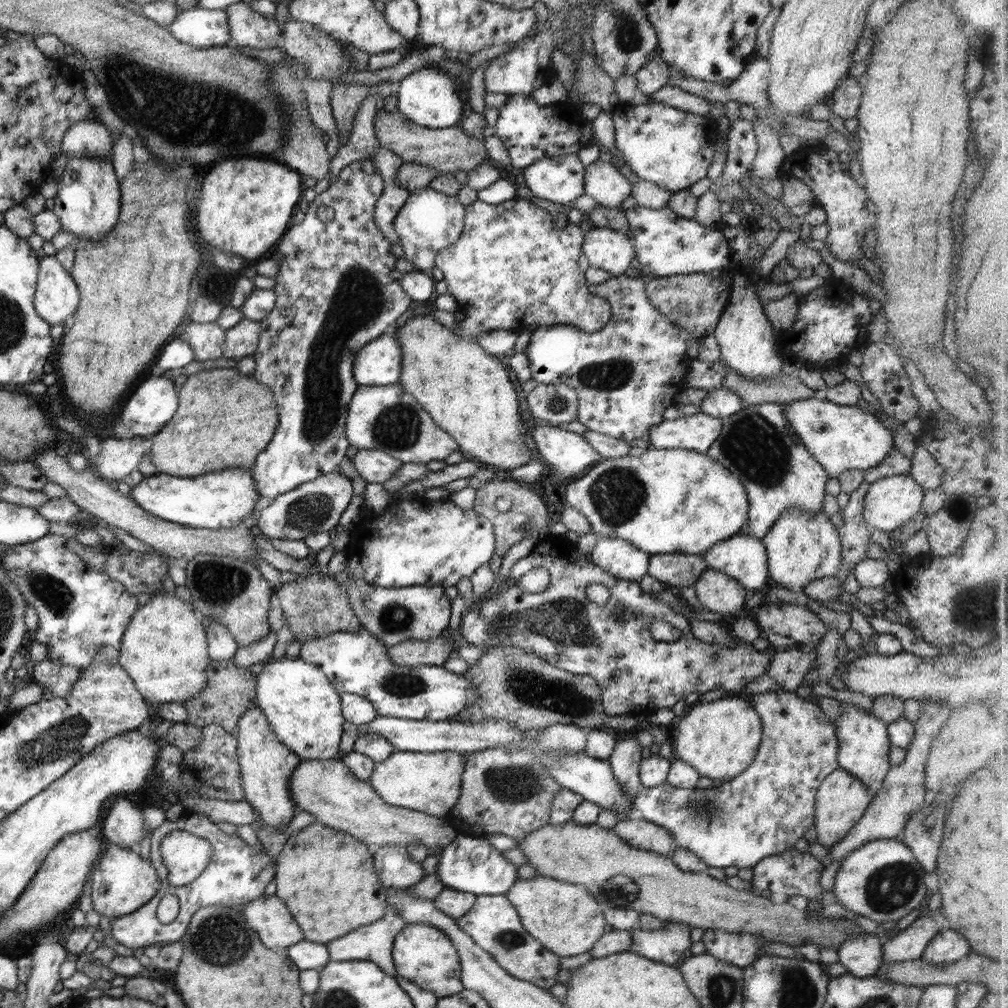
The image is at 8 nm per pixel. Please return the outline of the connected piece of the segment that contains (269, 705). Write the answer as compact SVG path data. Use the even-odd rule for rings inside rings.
M285 654L279 659L272 659L263 666L257 675L256 704L266 715L268 722L280 742L290 748L299 756L300 760L326 760L336 759L340 755L340 736L345 718L341 711L341 693L336 692L333 684L325 674L314 664L304 660L302 657L288 657Z

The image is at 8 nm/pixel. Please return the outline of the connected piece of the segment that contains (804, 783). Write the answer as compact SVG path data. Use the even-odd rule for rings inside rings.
M782 688L751 695L749 700L760 715L763 733L754 760L741 775L706 789L680 788L666 782L654 788L641 788L633 799L637 816L667 828L678 847L693 852L709 867L752 868L766 856L794 847L806 834L808 826L815 824L815 798L819 784L839 767L836 726L817 704Z

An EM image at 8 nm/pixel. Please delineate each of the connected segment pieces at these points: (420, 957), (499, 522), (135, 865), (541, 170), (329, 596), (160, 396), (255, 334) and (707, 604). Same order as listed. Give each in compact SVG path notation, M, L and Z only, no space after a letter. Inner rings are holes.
M407 924L395 936L392 948L397 974L408 978L418 988L432 992L438 998L454 996L463 990L460 981L460 958L458 952L443 930L429 924Z
M502 471L499 473L503 475L492 478L490 482L485 482L475 490L476 501L472 510L491 522L495 535L495 552L503 556L514 544L532 536L537 537L544 533L544 529L549 529L550 518L546 504L540 500L540 496L536 496L536 492L528 484L516 482ZM500 497L512 499L512 508L508 512L500 512L496 507L496 501Z
M106 842L101 858L90 876L93 909L111 920L137 911L148 903L161 887L160 875L149 859L142 859L137 849L122 848L113 842Z
M563 154L562 156L546 157L524 169L524 184L538 198L543 198L564 206L572 206L572 202L582 194L584 190L584 164L578 159L577 154Z
M312 573L299 576L276 589L276 598L286 617L286 625L302 643L330 636L333 632L358 632L360 621L348 600L347 590L334 577Z
M150 376L126 400L121 421L135 436L153 437L178 408L178 392L172 379Z
M244 317L225 331L223 356L237 363L246 356L253 356L259 343L260 329L259 321Z
M707 568L693 585L696 598L700 601L704 610L722 614L723 622L724 616L736 614L747 601L746 592L748 590L746 590L737 580L714 569Z

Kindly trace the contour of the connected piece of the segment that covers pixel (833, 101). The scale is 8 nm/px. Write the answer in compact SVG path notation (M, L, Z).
M848 75L846 82L840 84L826 102L835 116L840 118L854 118L859 111L863 85L861 80Z

